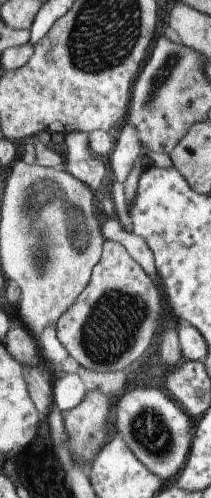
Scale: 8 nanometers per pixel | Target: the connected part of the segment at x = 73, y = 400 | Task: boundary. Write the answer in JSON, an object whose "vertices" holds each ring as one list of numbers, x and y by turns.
{"vertices":[[65,373,52,382,53,402,64,414,76,408,87,395,84,382,76,373]]}

